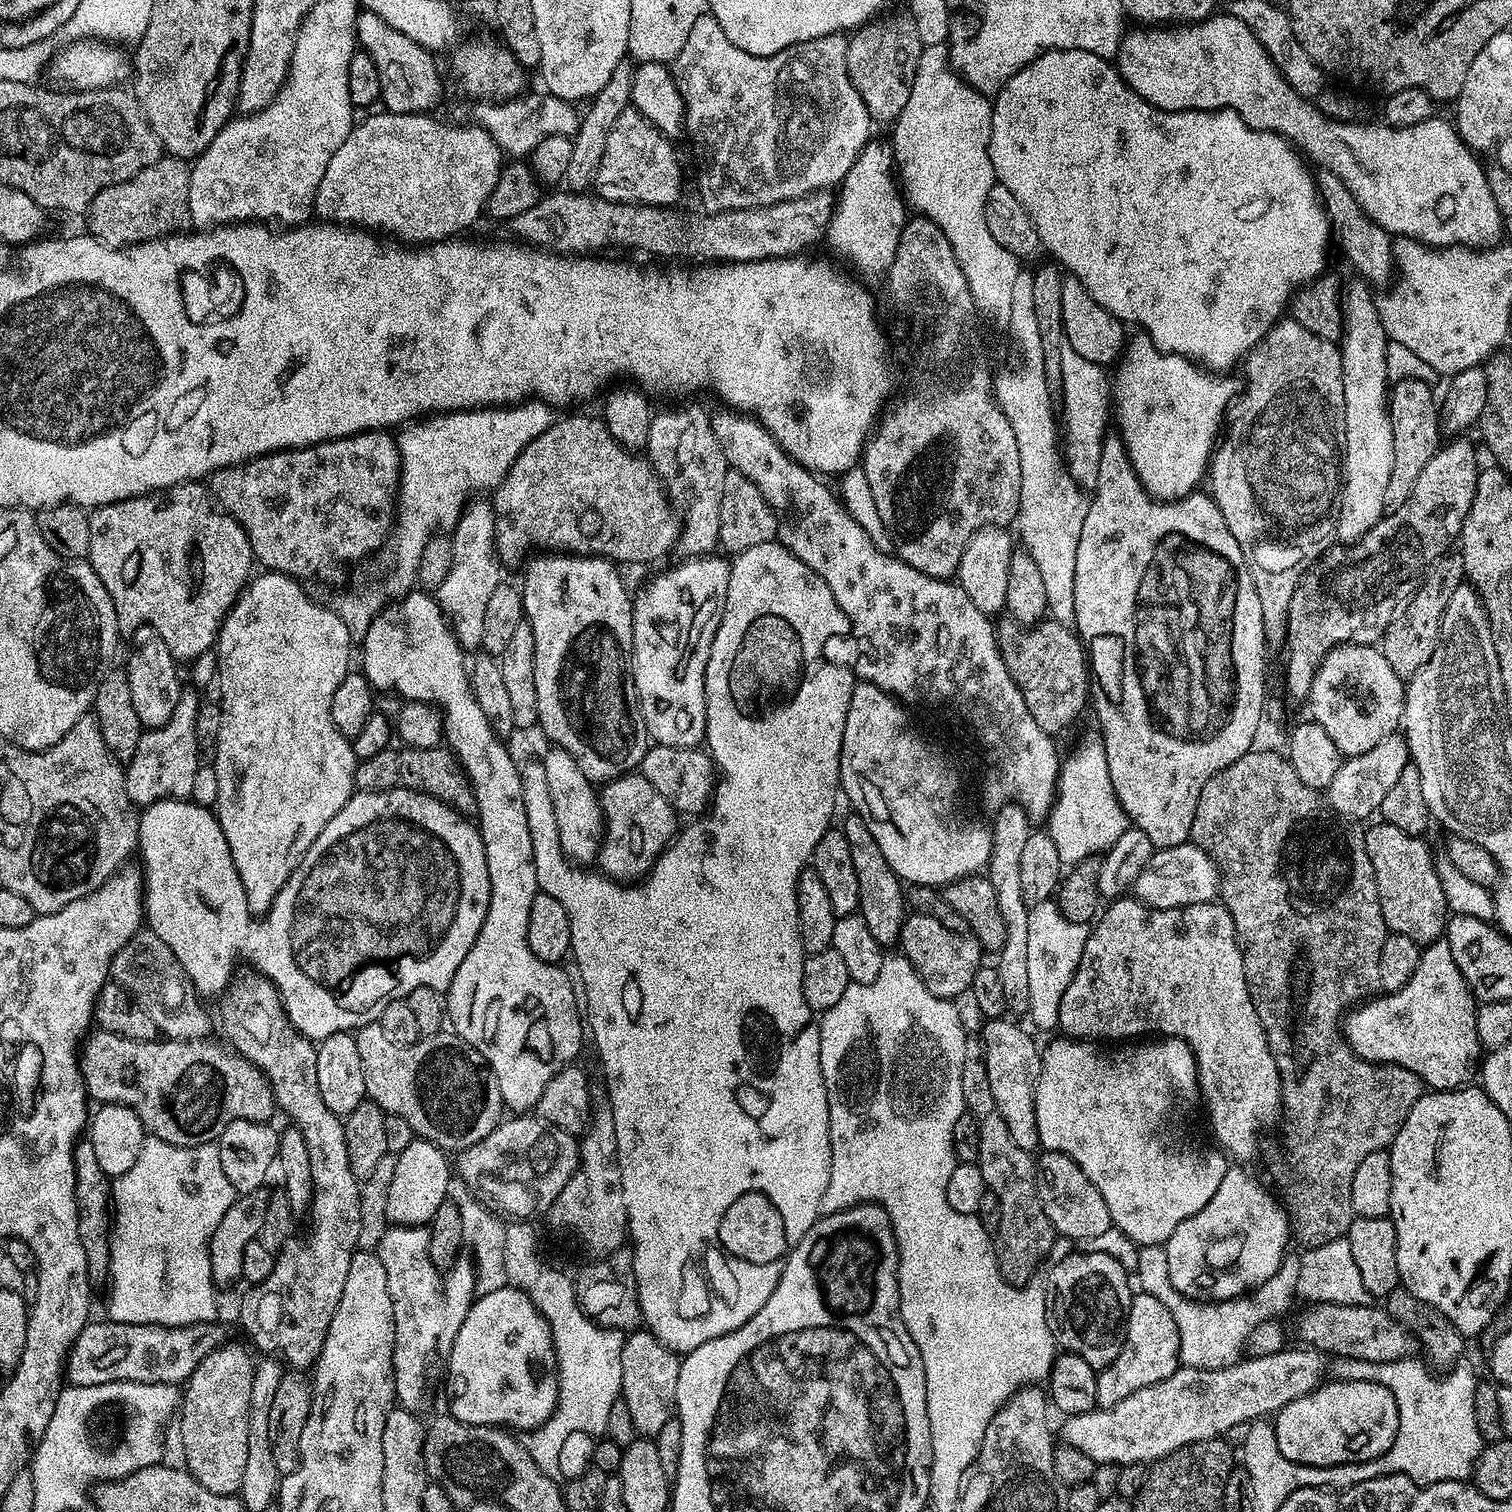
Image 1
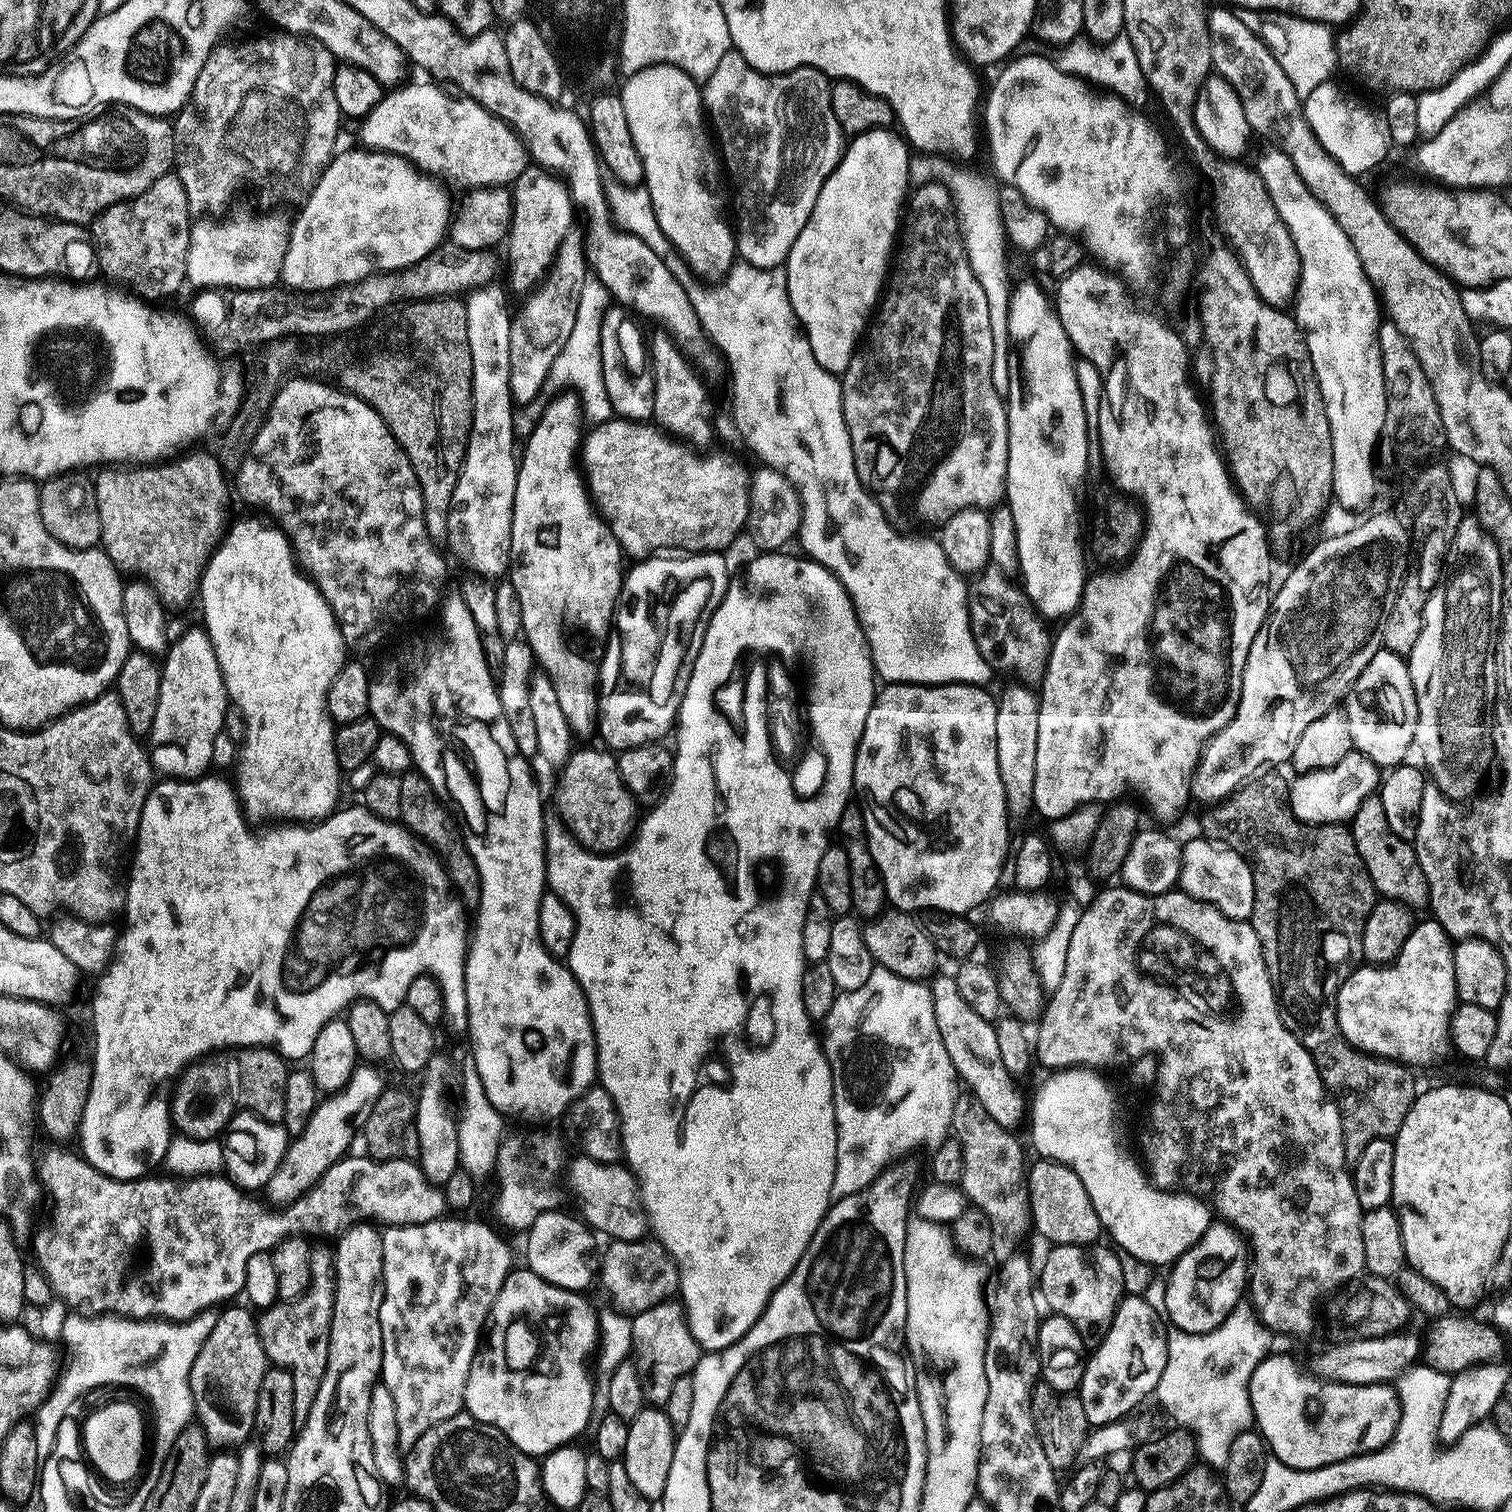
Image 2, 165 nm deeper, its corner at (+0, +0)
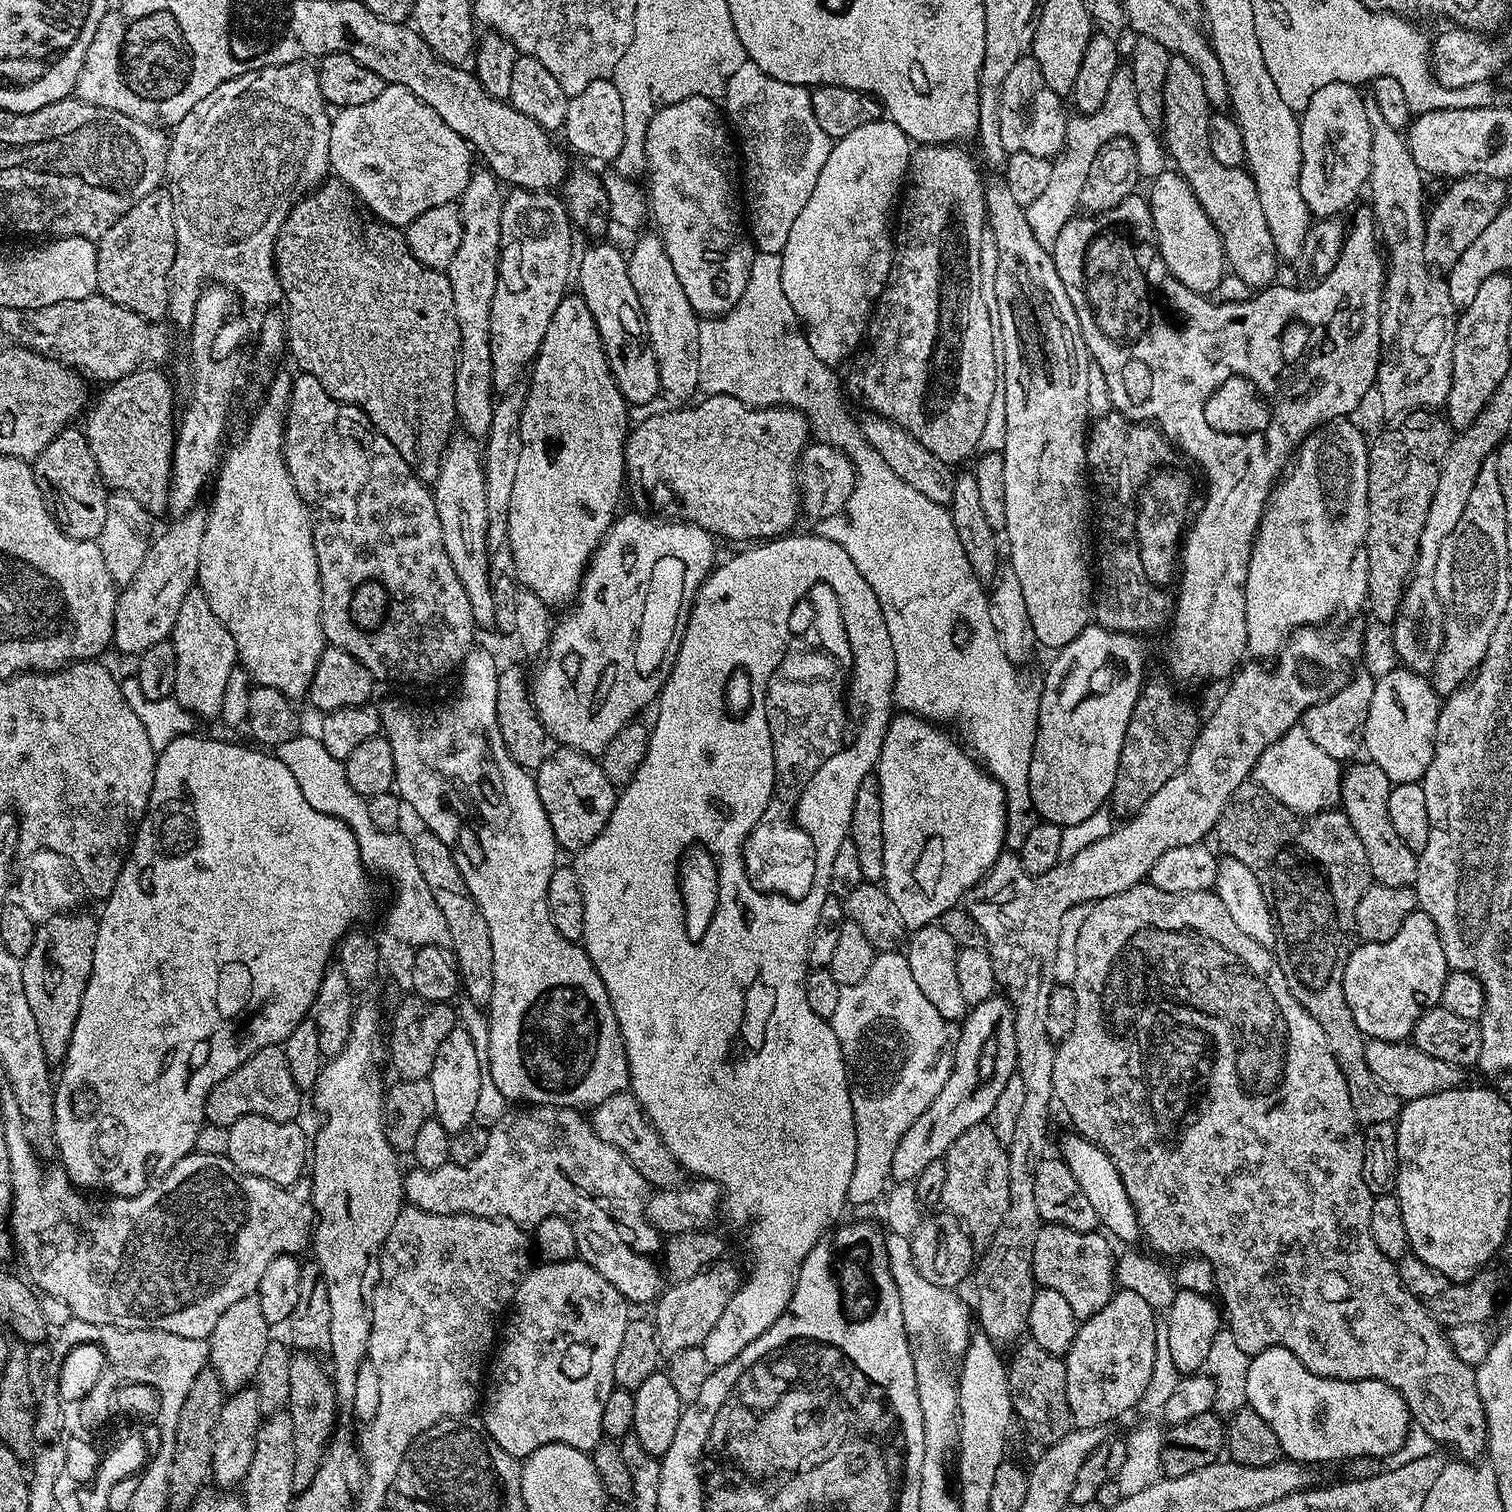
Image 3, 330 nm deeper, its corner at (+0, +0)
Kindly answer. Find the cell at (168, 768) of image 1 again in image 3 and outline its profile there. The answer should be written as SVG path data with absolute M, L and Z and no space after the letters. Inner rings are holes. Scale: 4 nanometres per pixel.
M199 586L191 588L186 594L186 598L183 599L170 639L176 655L176 673L174 674L172 696L196 718L201 718L201 716L219 717L226 682L229 681L230 672L238 666L238 653L230 630L226 630L226 626L222 626L218 614L214 614L214 610L210 610L210 602L206 602L206 594Z

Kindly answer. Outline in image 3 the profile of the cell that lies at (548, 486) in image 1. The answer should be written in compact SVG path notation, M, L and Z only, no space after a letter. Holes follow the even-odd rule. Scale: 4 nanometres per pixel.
M704 396L701 404L693 408L676 408L673 412L660 412L657 416L648 416L640 425L629 431L624 441L624 471L626 473L626 488L632 491L632 500L637 509L651 510L656 514L663 514L668 518L679 518L689 524L696 524L702 530L706 530L713 538L720 536L724 540L748 540L744 542L756 542L761 538L779 538L791 533L796 524L796 515L802 512L800 503L800 490L796 483L796 469L800 462L800 455L805 444L810 440L808 420L797 408L749 408L748 405L738 402L738 398L729 396Z

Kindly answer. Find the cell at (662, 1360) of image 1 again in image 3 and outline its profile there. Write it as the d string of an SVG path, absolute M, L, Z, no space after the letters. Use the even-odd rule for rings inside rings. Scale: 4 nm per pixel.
M721 1258L694 1274L694 1278L678 1280L665 1287L654 1304L654 1323L661 1353L671 1358L687 1348L701 1347L710 1330L718 1326L718 1318L722 1318L730 1298L739 1290L741 1283L742 1272L739 1272L728 1258Z

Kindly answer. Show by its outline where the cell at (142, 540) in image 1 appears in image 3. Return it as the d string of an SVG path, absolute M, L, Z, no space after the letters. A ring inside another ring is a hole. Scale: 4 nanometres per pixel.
M159 367L139 368L122 378L111 381L100 392L100 397L88 412L88 421L82 431L89 442L90 450L97 459L98 470L109 489L134 494L149 513L164 512L168 506L168 487L171 486L172 453L176 446L177 425L172 424L176 412L176 396L172 384L160 373Z

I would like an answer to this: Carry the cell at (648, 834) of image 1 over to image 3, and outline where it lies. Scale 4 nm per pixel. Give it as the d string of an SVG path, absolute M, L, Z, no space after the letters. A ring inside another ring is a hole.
M560 746L555 750L557 752L549 751L540 767L535 769L538 798L542 798L542 806L546 810L546 818L550 818L550 830L554 830L557 845L563 851L565 848L571 854L580 854L586 845L604 832L616 805L618 788L610 782L610 778L606 778L599 759L573 748Z

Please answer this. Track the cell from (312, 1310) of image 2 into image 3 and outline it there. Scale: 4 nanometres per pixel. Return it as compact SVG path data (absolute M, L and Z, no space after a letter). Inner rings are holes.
M312 1354L293 1355L290 1366L290 1398L287 1412L290 1422L294 1422L294 1493L299 1494L314 1482L321 1464L326 1459L324 1451L328 1448L328 1439L332 1436L332 1427L336 1424L336 1386L327 1367L319 1364Z

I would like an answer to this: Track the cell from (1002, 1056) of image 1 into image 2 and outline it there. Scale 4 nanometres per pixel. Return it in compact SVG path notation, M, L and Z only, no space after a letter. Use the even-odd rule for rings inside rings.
M937 975L931 981L934 1014L938 1022L938 1030L942 1034L942 1042L946 1046L946 1054L950 1054L950 1062L954 1062L957 1077L968 1083L967 1091L986 1106L986 1114L998 1122L998 1126L1016 1130L1026 1120L1026 1096L1020 1093L1017 1077L1002 1062L1002 1054L998 1051L998 1038L993 1021L982 1018L982 1014L974 1014L970 1005L958 994L955 975Z

